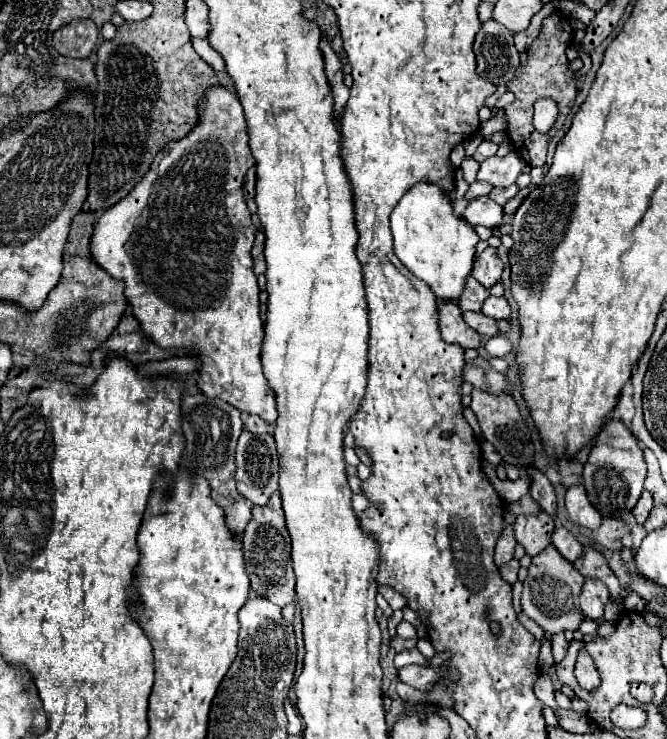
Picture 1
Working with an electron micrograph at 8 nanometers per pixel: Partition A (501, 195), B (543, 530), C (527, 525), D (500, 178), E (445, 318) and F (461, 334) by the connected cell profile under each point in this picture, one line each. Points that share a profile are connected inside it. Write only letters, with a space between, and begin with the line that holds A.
A
B C
D
E F

